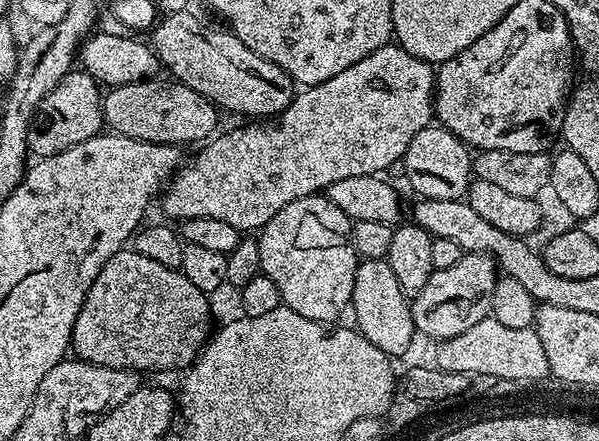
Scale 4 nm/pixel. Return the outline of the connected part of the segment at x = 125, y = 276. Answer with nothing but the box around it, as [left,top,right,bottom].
[71,250,213,374]

